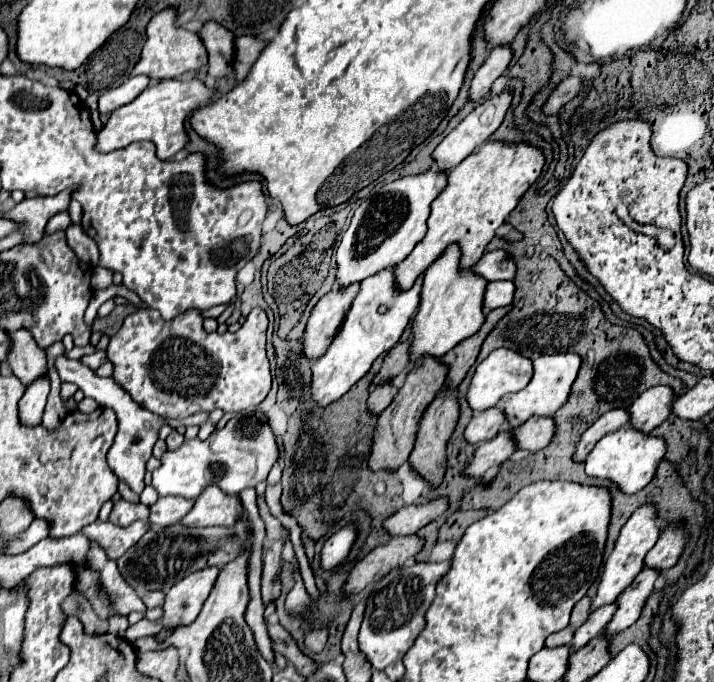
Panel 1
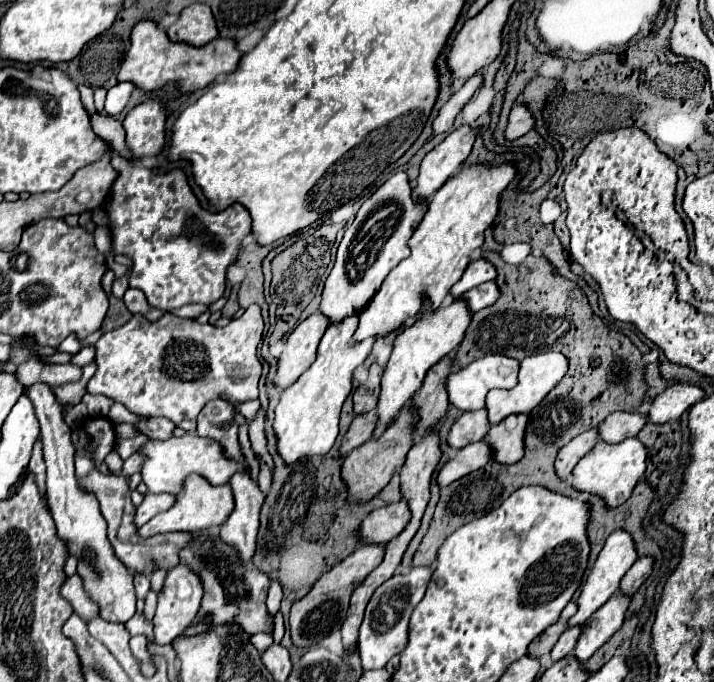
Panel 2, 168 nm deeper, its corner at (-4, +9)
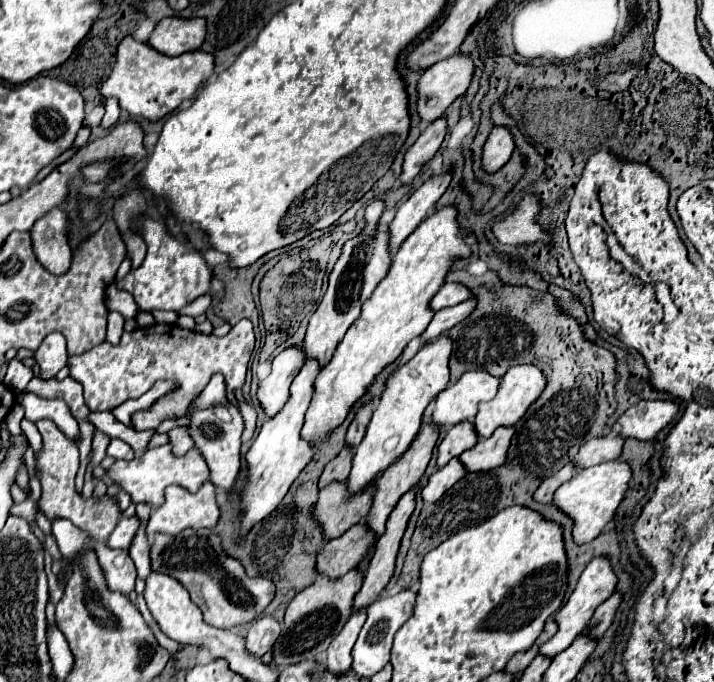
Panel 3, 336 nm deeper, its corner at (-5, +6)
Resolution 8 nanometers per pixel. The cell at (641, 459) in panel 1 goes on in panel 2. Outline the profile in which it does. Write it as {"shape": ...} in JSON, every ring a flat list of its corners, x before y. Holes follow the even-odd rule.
{"shape":[[635,437,625,439,619,445,607,445,607,443,601,443,599,441,581,459,581,463,573,469,571,485,577,487,577,491,583,491,583,493,591,493,591,495,601,497,605,501,605,505,611,507,611,509,613,507,619,507,621,503,625,503,629,499,633,487,637,485,637,481,645,473,645,459,647,459,647,449]]}

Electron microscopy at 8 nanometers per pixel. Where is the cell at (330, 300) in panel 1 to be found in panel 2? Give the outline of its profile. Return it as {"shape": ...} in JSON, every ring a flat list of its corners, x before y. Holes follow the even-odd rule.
{"shape":[[317,311,293,329,285,341,283,353,277,357,277,371,273,377,275,387,287,389,305,369,309,369,311,361,315,361,315,351,327,325,329,321,323,319,323,315]]}

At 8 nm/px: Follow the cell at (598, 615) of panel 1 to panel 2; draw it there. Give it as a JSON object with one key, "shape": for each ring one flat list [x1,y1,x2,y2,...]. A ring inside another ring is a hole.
{"shape":[[569,627,561,637,559,637,559,641,555,643,555,647,551,649,551,659,553,661,559,661,559,659,563,659,563,657,567,657,567,655,571,655,573,653,573,647,575,647,575,641,577,641,577,637,579,637,579,631,581,627]]}

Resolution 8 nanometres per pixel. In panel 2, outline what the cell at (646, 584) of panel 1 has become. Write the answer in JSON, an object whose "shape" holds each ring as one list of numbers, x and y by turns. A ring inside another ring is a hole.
{"shape":[[615,593,603,607,599,607,599,611,595,611,595,615,591,615,591,619,587,619,573,649,579,663,585,663,623,625,629,603,629,597]]}

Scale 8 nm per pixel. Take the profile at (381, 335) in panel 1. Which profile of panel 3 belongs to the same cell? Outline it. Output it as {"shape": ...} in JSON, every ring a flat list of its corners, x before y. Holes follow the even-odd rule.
{"shape":[[316,358,306,360,304,368,292,382,290,400,284,404,284,408,274,418,268,418,264,422,260,434,256,436,256,440,252,442,252,446,246,454,250,474,248,474,248,484,242,490,242,516,240,516,240,528,238,528,240,536,244,536,250,530,250,526,254,526,262,518,266,518,282,502,282,498,288,492,288,488,292,486,292,482,298,478,298,474,304,470,304,466,308,466,314,458,316,446,312,442,304,440,300,430,304,426,304,414,308,410,308,404,314,396,314,380,320,374,320,370,322,370,322,366]]}

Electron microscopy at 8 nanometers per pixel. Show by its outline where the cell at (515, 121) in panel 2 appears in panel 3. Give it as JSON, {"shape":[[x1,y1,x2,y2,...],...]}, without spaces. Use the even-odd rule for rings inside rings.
{"shape":[[494,126,494,130,490,132,486,144,484,144,484,168,488,172,496,172,500,170,512,156,516,144,514,144,514,136,508,132,508,128,504,126]]}

